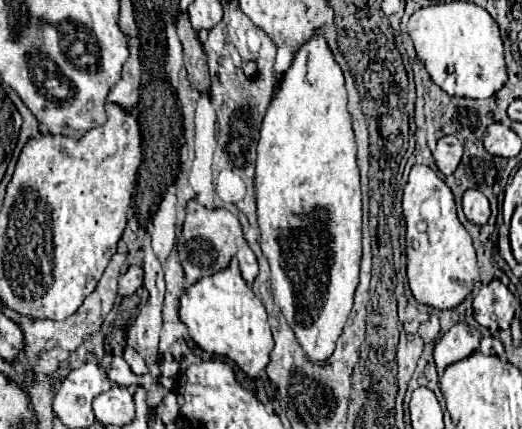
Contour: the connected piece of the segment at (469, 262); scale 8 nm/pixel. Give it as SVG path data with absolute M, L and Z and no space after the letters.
M413 166L403 190L403 216L406 222L406 273L415 300L439 310L459 306L465 296L471 294L479 276L479 266L471 236L457 218L453 194L429 166Z

